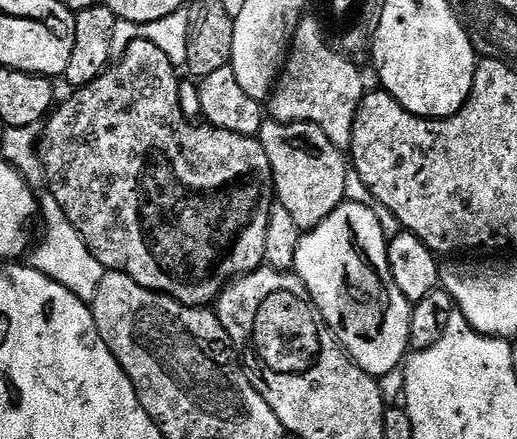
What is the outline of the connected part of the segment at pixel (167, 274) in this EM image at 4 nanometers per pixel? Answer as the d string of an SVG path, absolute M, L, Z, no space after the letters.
M132 39L132 42L125 47L120 62L118 61L119 57L115 64L106 68L100 76L93 78L88 85L79 86L73 92L76 94L69 101L64 101L61 105L59 102L54 112L47 118L44 136L39 140L38 146L38 156L44 165L47 192L58 201L58 206L65 212L69 223L83 231L83 239L88 249L105 270L127 273L142 287L155 293L164 293L184 305L207 306L219 298L220 290L229 281L243 274L252 273L265 264L267 225L268 220L274 216L274 186L270 159L256 137L238 135L234 131L218 129L207 123L200 123L200 126L191 125L184 118L184 111L180 107L180 81L176 78L177 66L172 64L166 51L158 51L154 43Z

